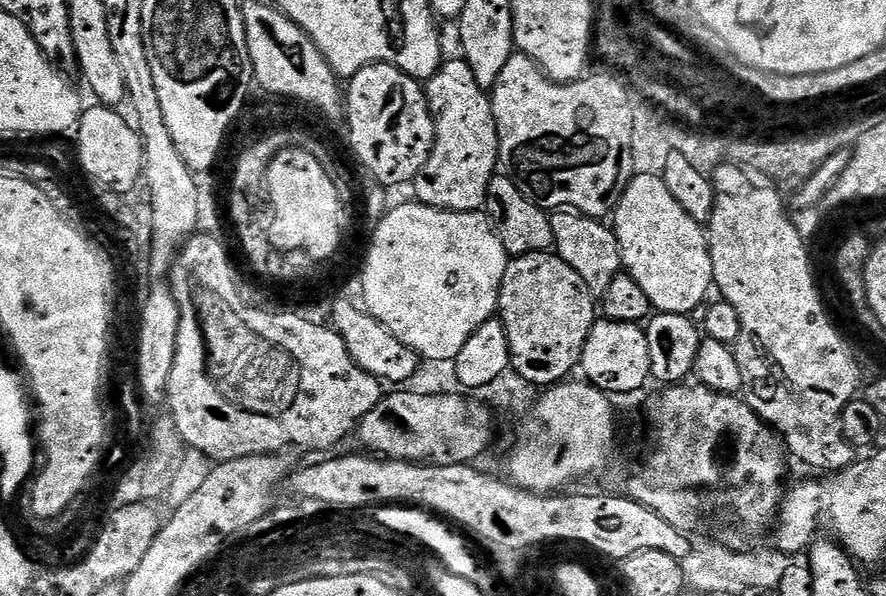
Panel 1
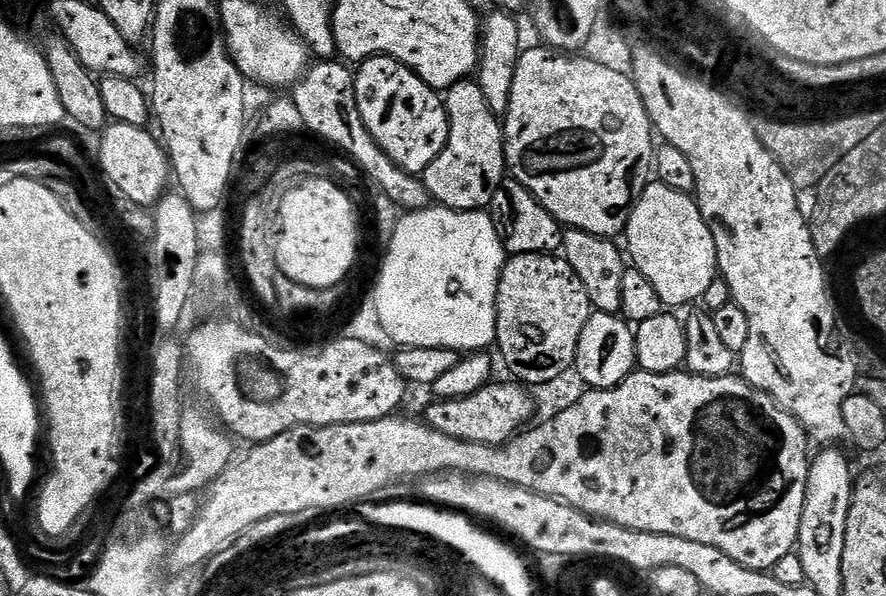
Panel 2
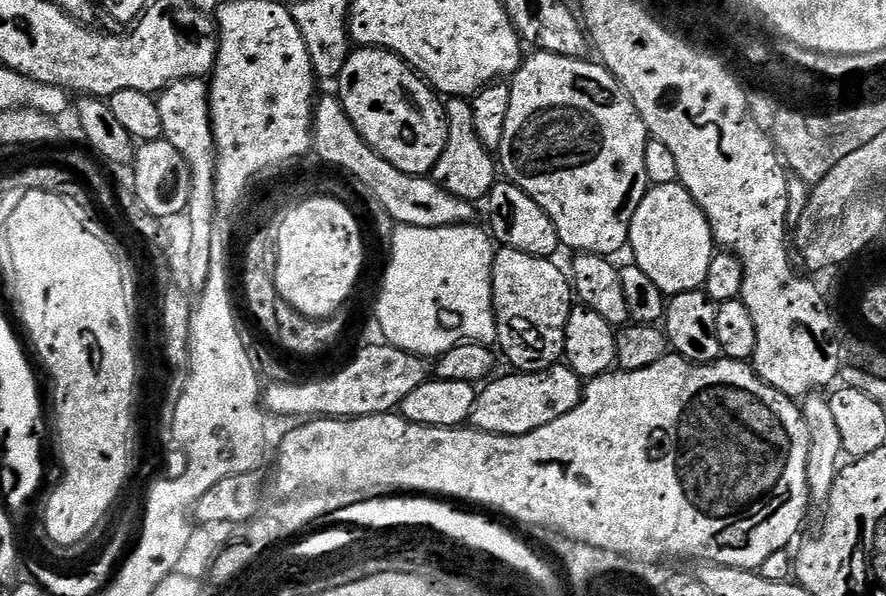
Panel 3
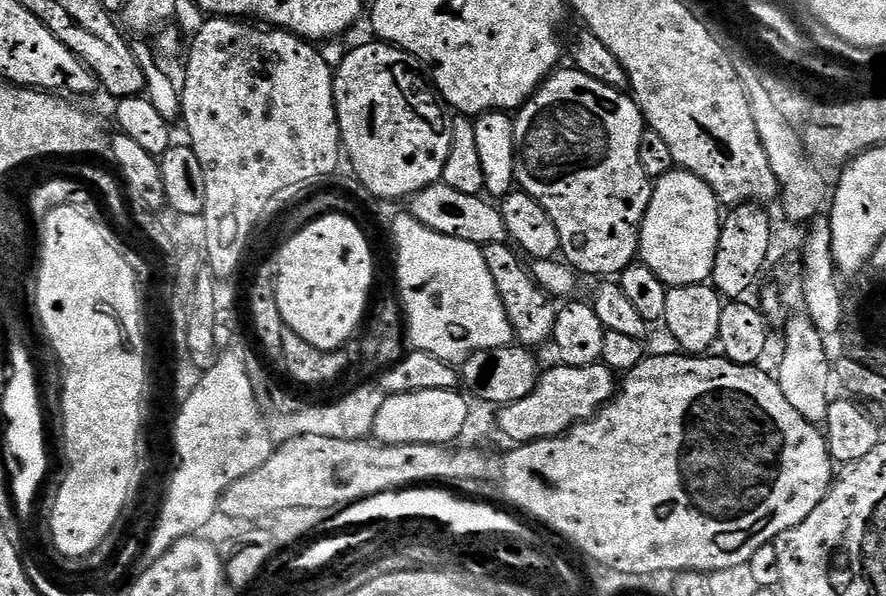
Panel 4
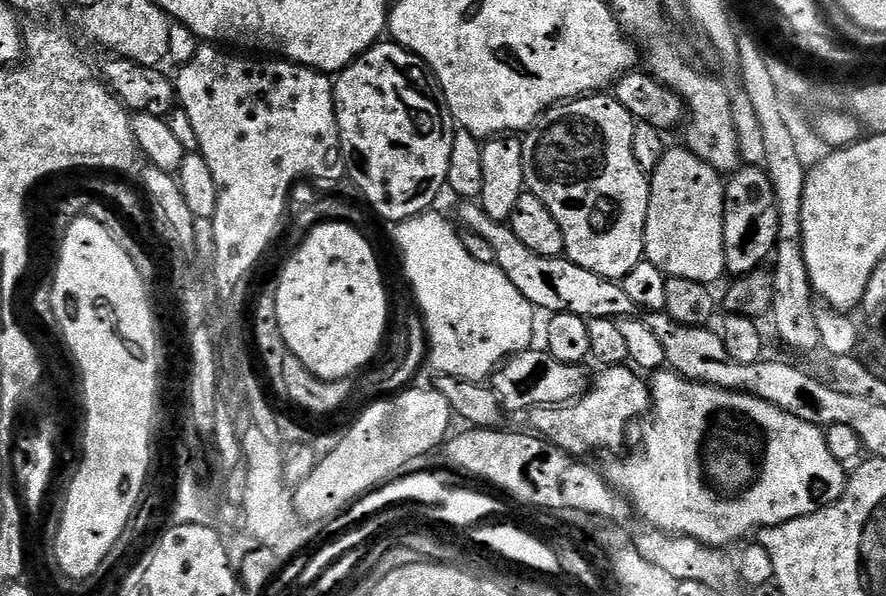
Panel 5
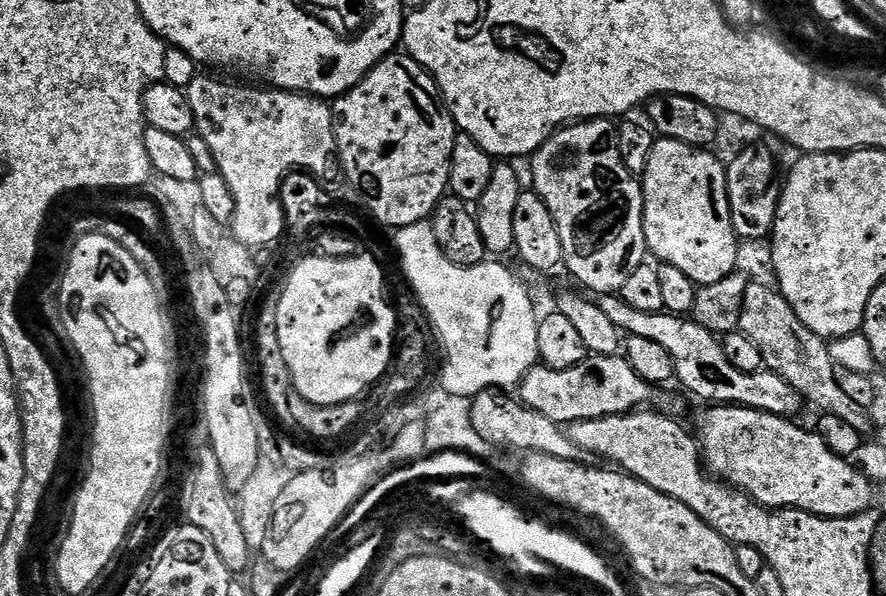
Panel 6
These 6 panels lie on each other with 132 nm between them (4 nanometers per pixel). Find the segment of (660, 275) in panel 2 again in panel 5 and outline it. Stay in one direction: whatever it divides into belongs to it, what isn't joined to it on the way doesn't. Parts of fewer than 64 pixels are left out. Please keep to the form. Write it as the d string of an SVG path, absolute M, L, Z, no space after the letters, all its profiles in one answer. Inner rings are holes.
M669 147L664 153L662 162L658 162L658 166L650 173L650 183L652 185L650 206L646 214L646 230L644 231L644 254L646 259L654 266L658 266L658 270L662 270L665 276L669 278L677 276L678 278L690 278L699 284L715 285L715 280L720 275L723 277L726 272L724 267L724 189L726 184L722 179L721 173L708 165L702 158L698 158L693 152L689 152L687 147Z

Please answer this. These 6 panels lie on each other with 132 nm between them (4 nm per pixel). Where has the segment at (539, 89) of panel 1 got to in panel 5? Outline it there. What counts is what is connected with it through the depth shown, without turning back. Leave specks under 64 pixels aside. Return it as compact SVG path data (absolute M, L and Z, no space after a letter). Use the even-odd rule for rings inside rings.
M589 94L580 96L576 100L566 100L563 104L557 104L555 108L549 108L536 119L536 123L523 133L522 139L522 170L524 171L524 187L529 192L533 192L542 202L546 202L546 210L554 214L558 226L562 226L562 238L564 239L564 256L574 261L582 270L590 270L590 274L598 274L607 280L623 281L634 266L638 266L640 260L645 259L644 254L644 231L646 230L646 214L650 206L650 183L649 173L638 166L638 161L634 159L634 130L638 121L632 117L630 110L622 106L622 102L616 100L612 94Z

